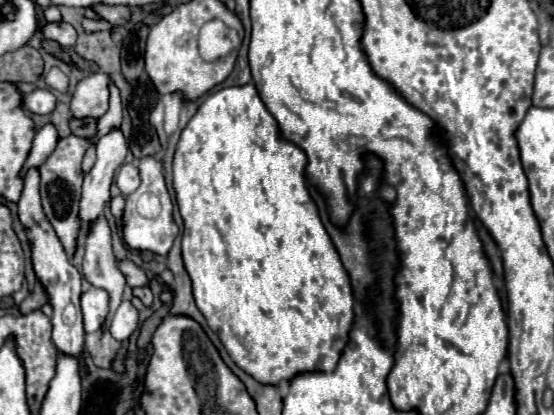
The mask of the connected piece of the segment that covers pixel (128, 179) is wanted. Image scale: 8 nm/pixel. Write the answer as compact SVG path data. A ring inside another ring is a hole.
M124 163L120 169L118 169L118 175L116 175L116 185L120 187L122 195L130 195L138 189L140 185L140 175L138 175L138 169L130 163Z

